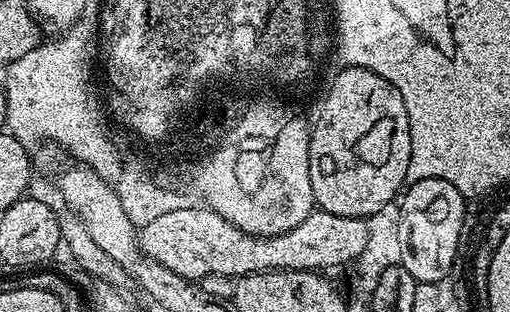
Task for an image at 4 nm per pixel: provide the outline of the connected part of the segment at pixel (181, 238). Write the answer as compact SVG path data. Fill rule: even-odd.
M201 204L196 208L181 209L176 212L167 212L163 216L159 216L150 223L141 225L138 230L140 239L140 249L144 251L147 257L158 260L158 264L164 264L170 272L178 272L178 276L190 278L193 280L203 280L207 274L221 274L233 280L243 278L246 274L260 274L264 270L314 270L317 272L326 272L330 266L342 266L346 262L353 263L361 253L363 253L367 244L367 224L363 218L347 218L346 216L334 216L334 212L326 212L319 208L313 209L310 216L306 216L306 220L302 220L302 224L298 224L298 228L290 228L290 232L282 232L275 234L272 238L258 238L254 234L242 232L242 228L238 228L234 224L230 224L230 220L226 220L222 216L218 216L216 212L208 209L207 206Z

